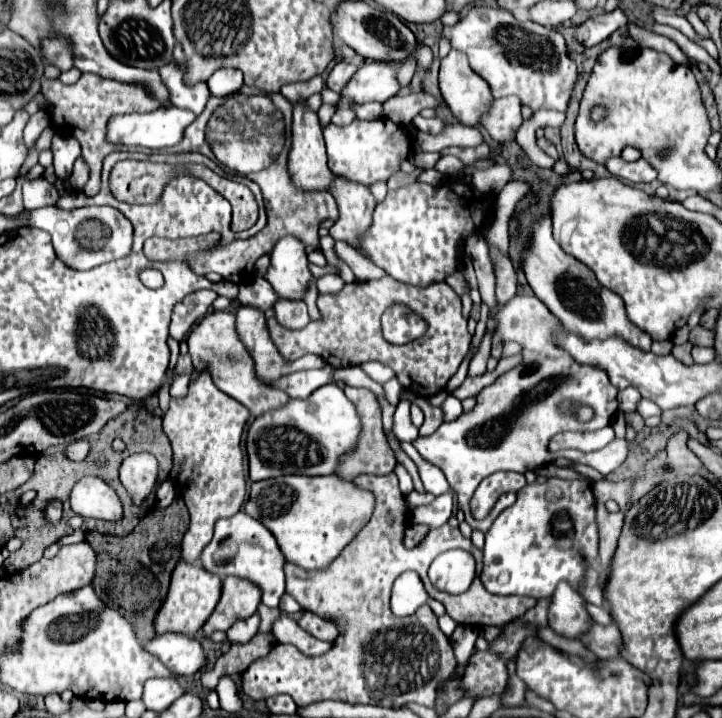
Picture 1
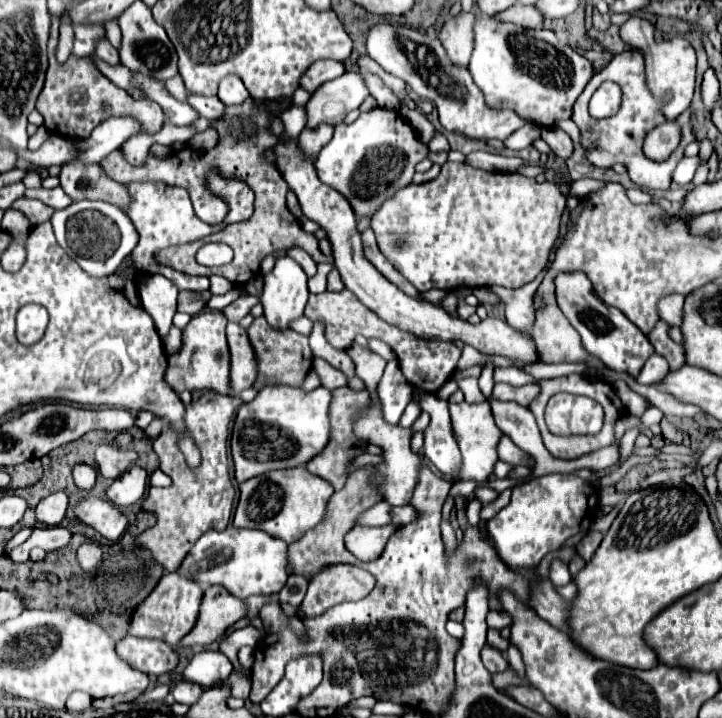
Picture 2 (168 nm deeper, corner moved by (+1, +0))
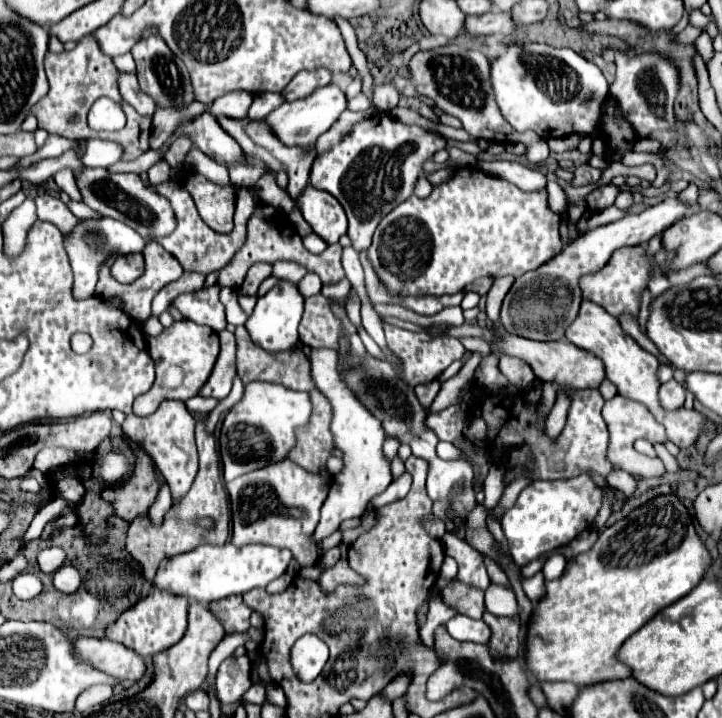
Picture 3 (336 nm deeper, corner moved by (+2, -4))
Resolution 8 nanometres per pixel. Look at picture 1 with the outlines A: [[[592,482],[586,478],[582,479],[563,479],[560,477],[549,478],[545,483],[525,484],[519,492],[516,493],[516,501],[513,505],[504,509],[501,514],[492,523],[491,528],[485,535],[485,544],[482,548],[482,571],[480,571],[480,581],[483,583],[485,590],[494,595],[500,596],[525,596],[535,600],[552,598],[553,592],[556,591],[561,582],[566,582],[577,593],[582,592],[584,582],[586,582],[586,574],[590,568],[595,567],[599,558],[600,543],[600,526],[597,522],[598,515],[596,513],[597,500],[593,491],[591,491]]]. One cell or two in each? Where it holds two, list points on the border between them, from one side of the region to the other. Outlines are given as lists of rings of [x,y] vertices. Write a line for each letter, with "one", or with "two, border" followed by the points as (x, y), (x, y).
A: one

